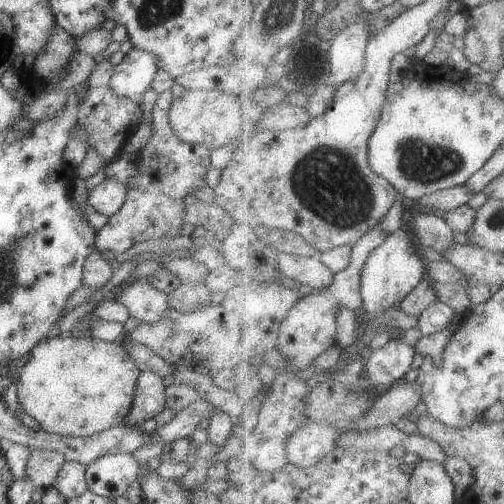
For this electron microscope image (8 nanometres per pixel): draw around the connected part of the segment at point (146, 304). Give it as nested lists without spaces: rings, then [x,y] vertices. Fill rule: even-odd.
[[[133,272],[118,287],[115,300],[123,304],[140,323],[154,324],[169,310],[167,294],[155,289],[149,277],[137,277]]]

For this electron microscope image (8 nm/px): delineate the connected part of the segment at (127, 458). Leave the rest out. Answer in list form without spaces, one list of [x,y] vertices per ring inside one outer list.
[[[109,453],[92,461],[85,468],[87,490],[95,495],[115,500],[126,492],[134,480],[137,480],[140,467],[132,453]]]

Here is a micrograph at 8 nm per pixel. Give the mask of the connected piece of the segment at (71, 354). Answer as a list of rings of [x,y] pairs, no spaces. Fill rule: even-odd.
[[[57,336],[50,339],[42,340],[29,352],[30,358],[27,362],[21,365],[18,370],[18,382],[17,396],[18,404],[22,413],[30,415],[34,420],[41,425],[42,430],[47,433],[58,435],[60,437],[90,437],[93,434],[98,434],[103,430],[109,429],[110,427],[116,426],[121,420],[128,414],[130,407],[133,403],[134,391],[136,388],[136,381],[141,374],[136,363],[128,356],[127,350],[124,346],[119,345],[117,342],[101,341],[93,339],[92,337],[70,337],[70,336]]]

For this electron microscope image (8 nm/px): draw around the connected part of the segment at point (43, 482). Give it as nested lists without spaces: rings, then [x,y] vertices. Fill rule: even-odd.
[[[32,449],[25,466],[25,476],[36,487],[47,489],[52,487],[56,474],[65,463],[65,456],[58,451],[48,449]]]

